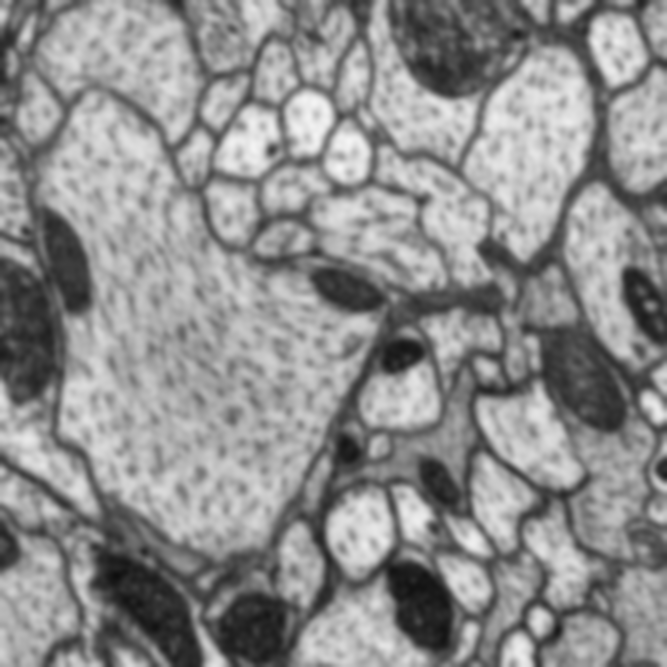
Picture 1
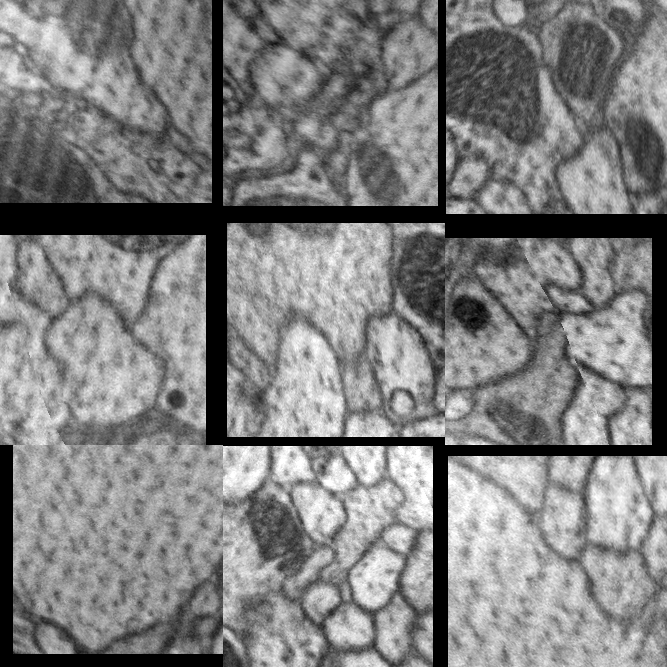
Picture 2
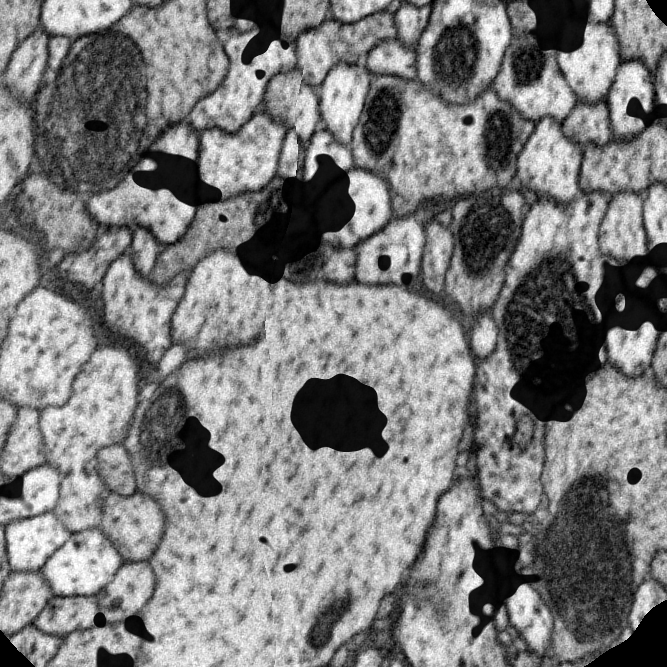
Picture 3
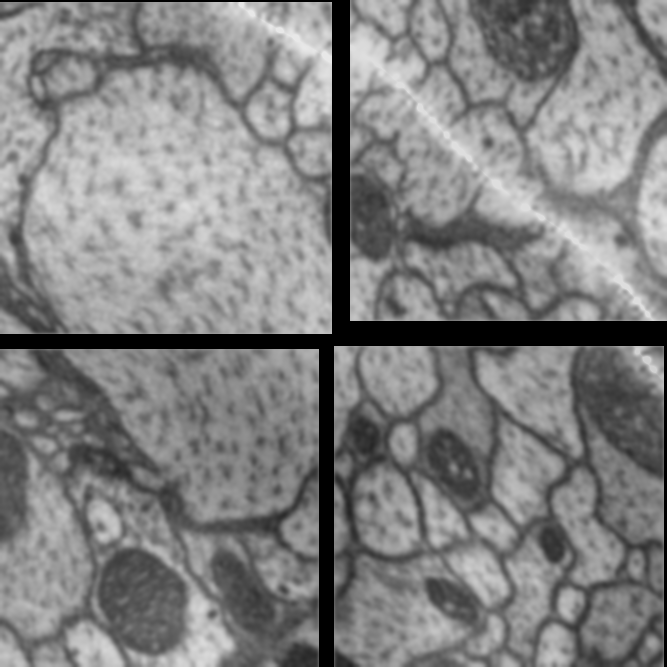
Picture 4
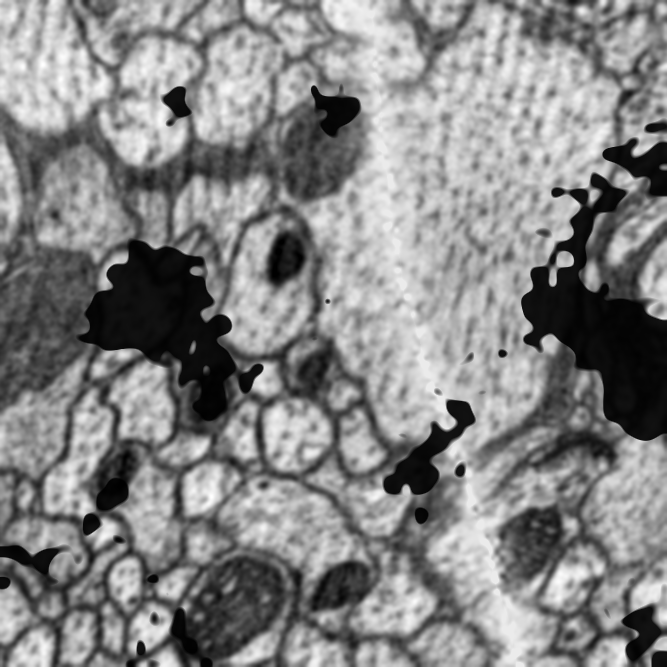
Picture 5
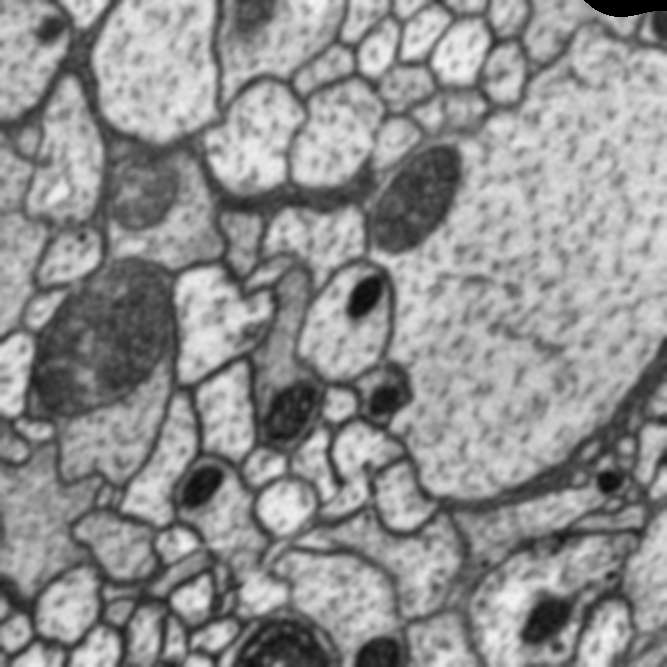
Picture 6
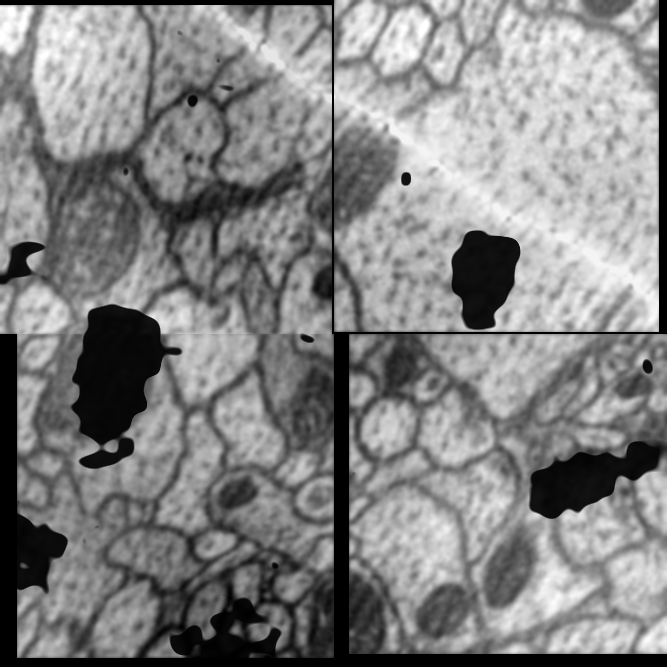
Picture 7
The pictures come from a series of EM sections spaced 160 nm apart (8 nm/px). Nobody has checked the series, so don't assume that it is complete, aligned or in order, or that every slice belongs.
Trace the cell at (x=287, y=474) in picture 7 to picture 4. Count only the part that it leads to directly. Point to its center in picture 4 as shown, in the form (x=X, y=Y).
(x=493, y=525)

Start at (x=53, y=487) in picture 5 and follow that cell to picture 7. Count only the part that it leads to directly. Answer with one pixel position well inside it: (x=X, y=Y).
(x=182, y=510)

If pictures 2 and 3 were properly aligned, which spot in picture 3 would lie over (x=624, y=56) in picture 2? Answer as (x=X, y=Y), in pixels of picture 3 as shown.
(x=465, y=180)

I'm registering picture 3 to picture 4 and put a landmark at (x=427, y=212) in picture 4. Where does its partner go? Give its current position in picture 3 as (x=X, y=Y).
(x=104, y=393)

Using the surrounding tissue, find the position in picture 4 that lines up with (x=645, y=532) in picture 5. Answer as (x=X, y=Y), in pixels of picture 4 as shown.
(x=19, y=572)

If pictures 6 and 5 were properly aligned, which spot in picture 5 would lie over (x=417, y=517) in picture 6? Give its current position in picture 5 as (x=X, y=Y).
(x=387, y=445)

